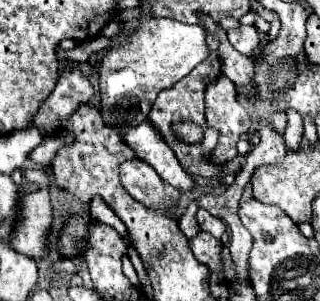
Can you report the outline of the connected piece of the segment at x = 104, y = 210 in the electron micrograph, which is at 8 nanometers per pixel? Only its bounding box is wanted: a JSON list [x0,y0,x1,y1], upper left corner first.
[91,197,125,233]

